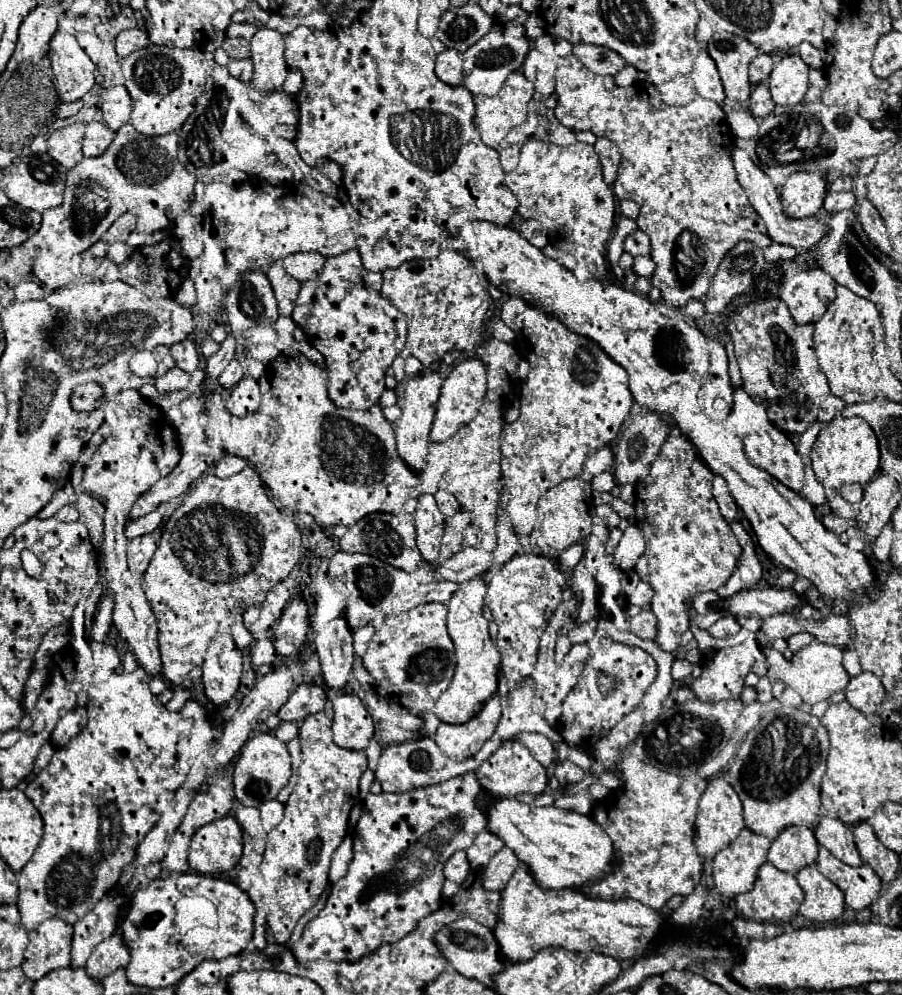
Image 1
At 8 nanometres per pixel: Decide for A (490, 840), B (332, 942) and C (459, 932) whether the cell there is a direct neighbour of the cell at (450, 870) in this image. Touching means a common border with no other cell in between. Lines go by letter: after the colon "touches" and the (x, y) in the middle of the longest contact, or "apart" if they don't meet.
A: touches (467, 860)
B: touches (448, 859)
C: apart

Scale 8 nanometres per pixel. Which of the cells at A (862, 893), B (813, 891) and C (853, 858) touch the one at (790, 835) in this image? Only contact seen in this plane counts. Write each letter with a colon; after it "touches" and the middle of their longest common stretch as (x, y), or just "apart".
A: touches (817, 854)
B: touches (804, 865)
C: touches (817, 840)

